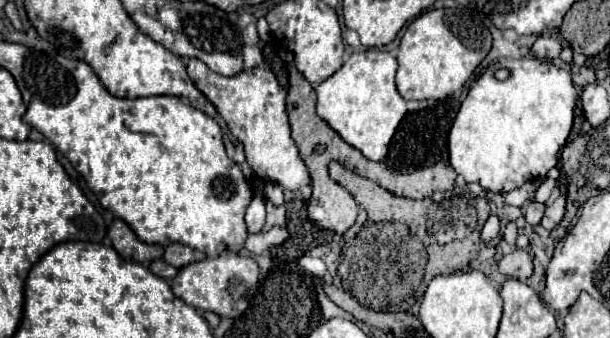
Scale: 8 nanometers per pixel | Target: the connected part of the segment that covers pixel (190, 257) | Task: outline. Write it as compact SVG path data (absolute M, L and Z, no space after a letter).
M171 243L171 245L167 245L163 259L169 265L173 265L173 267L179 269L179 267L185 267L189 263L195 263L195 261L205 259L205 255L199 253L199 251L195 251L195 249L191 249L191 247L185 247L181 243Z

